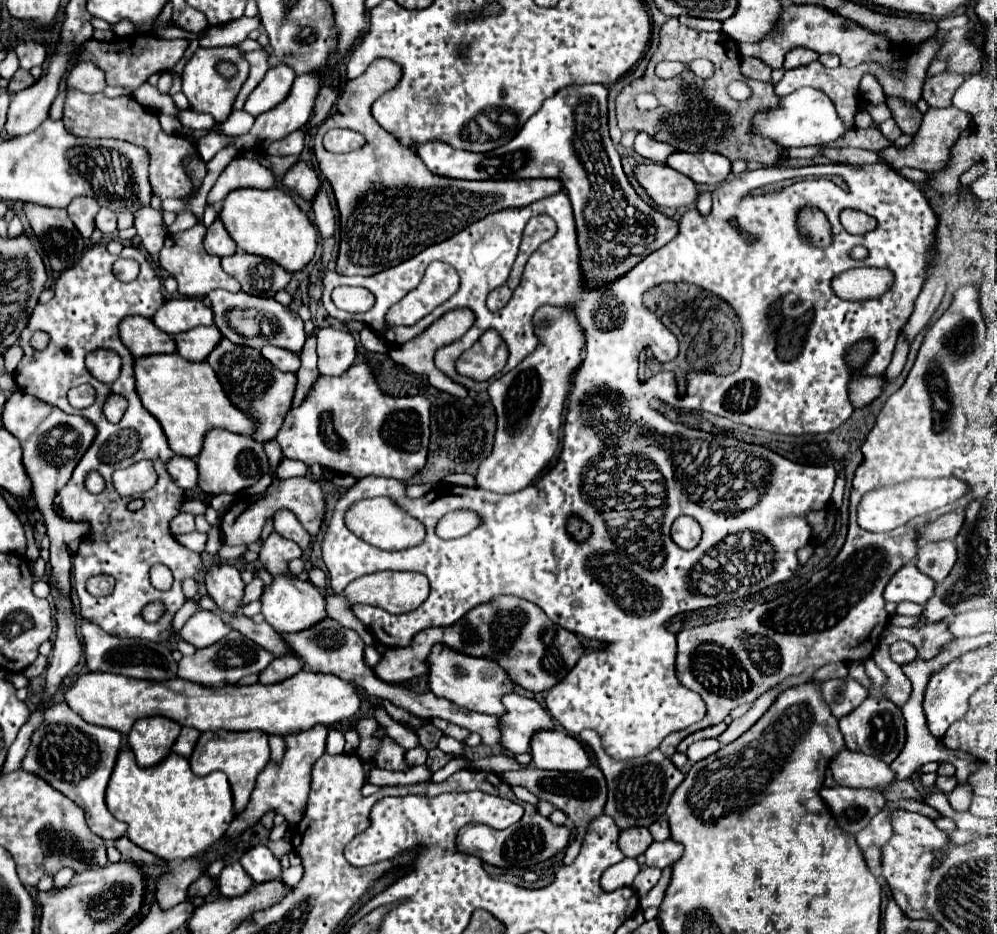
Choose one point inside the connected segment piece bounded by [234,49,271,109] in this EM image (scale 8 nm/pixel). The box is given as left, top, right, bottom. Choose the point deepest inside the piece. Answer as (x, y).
(259, 61)

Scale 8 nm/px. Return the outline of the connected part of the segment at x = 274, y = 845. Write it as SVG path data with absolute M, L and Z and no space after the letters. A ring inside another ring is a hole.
M284 840L269 841L267 846L278 859L292 850L291 843Z

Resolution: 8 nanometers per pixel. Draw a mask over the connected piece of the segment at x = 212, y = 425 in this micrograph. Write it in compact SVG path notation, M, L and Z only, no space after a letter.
M178 353L172 355L148 355L134 361L136 393L144 409L162 425L170 449L176 455L194 459L200 453L202 437L208 429L226 429L240 435L252 435L254 423L240 413L226 397L214 369L202 363L190 363Z

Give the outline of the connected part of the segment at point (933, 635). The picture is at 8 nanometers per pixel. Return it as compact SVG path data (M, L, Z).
M940 621L936 625L928 625L924 629L914 629L914 627L894 627L888 625L882 633L884 643L896 643L896 641L908 641L916 647L920 659L932 659L938 651L940 645L946 645L952 641L952 635L946 627L948 621Z

